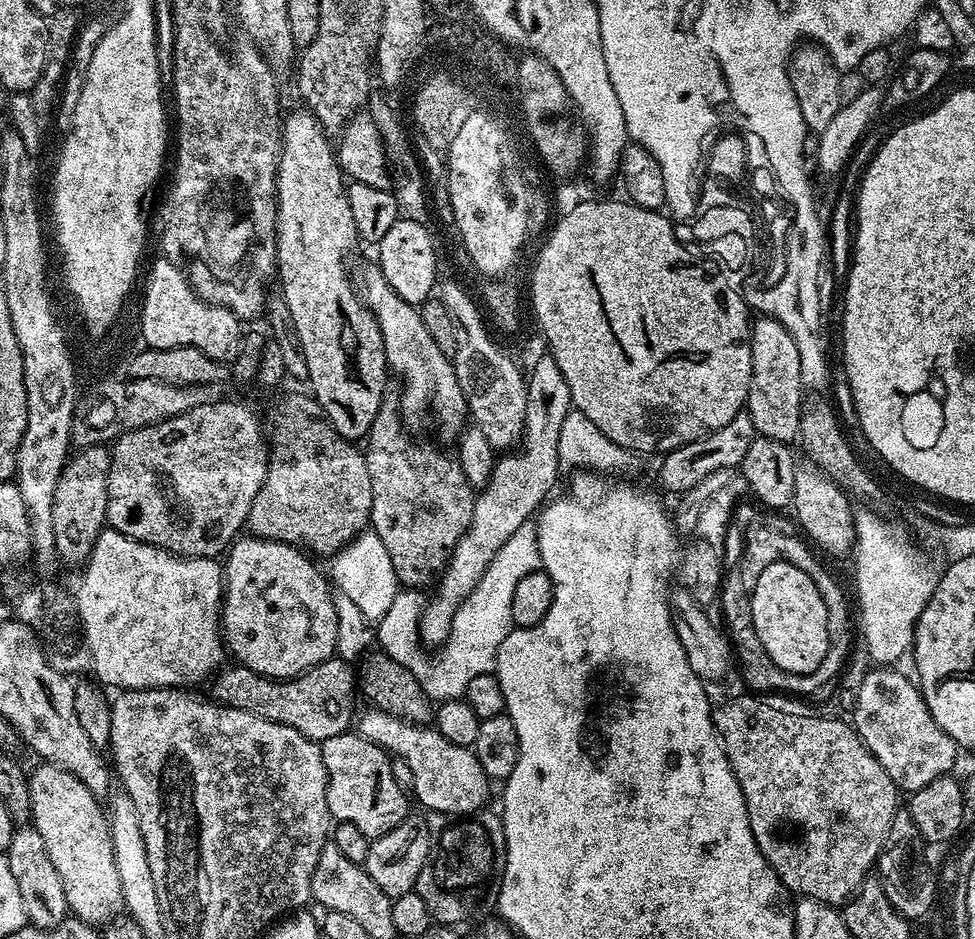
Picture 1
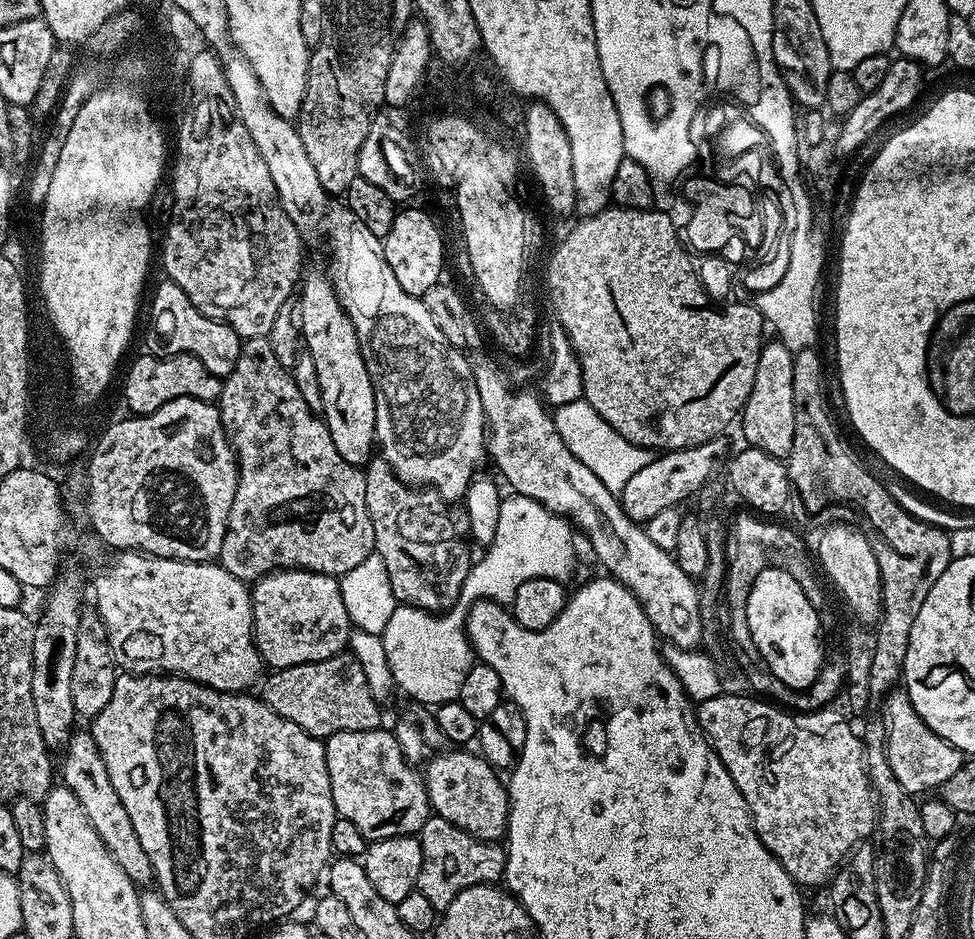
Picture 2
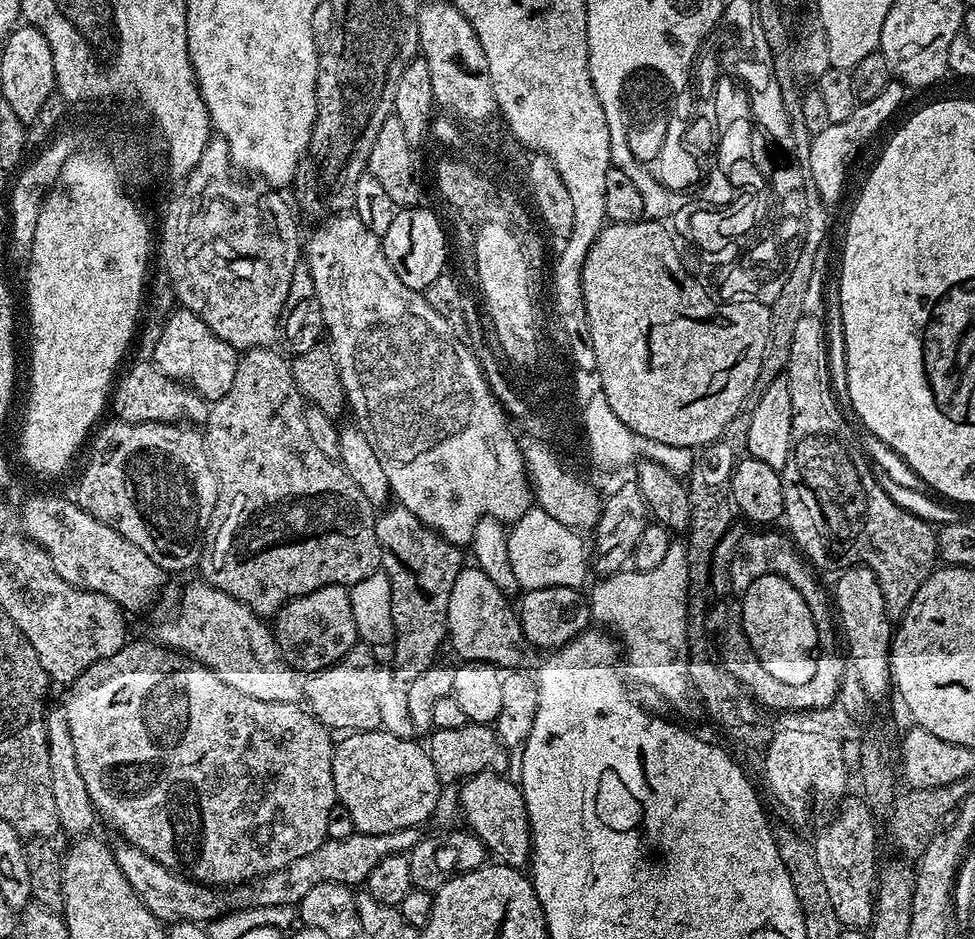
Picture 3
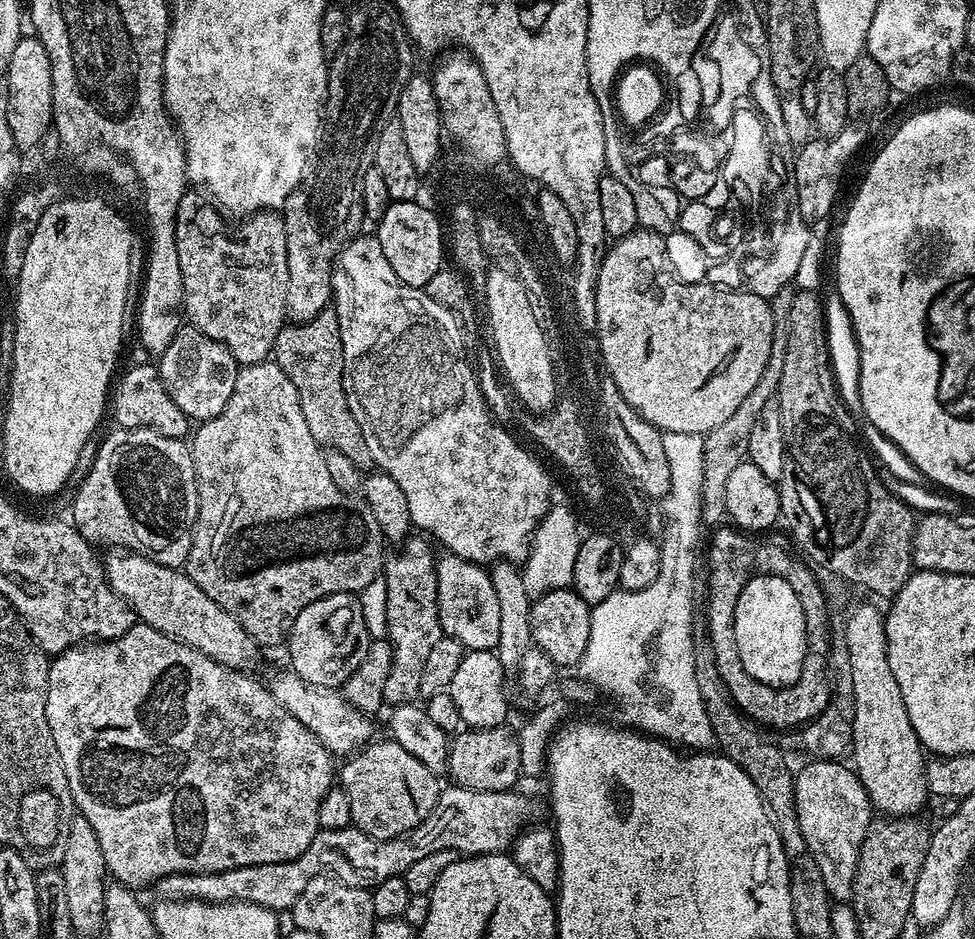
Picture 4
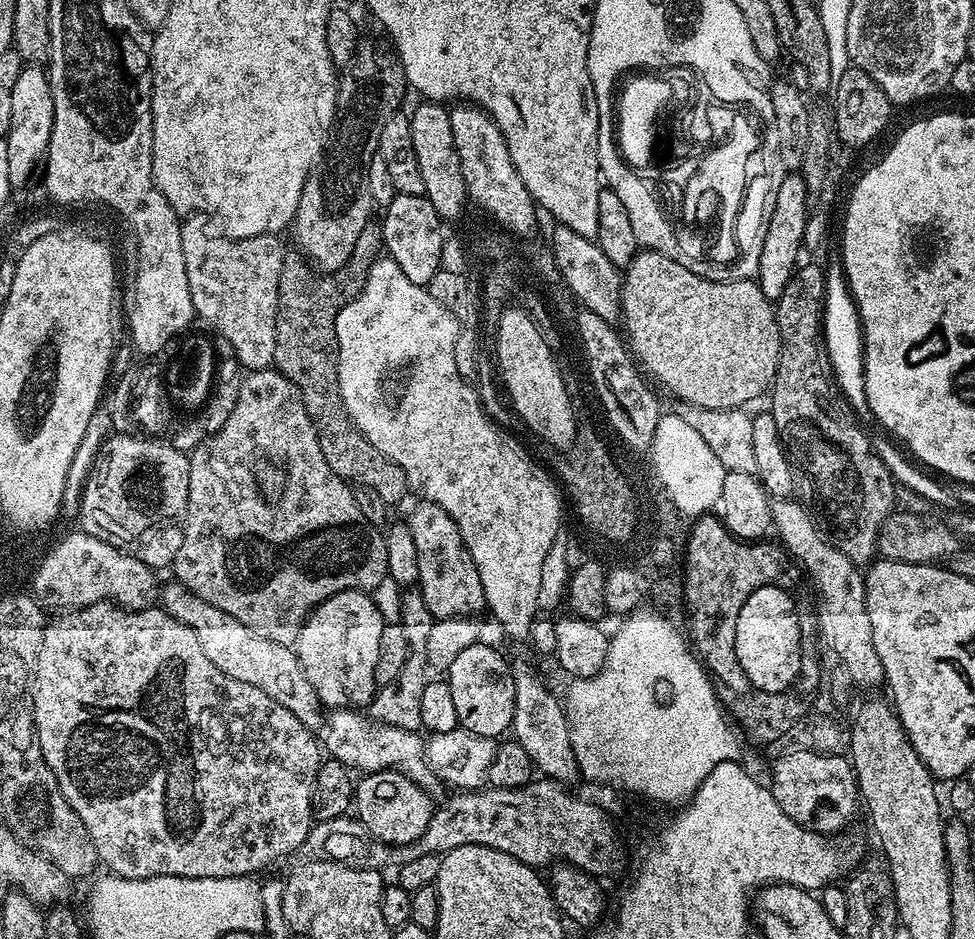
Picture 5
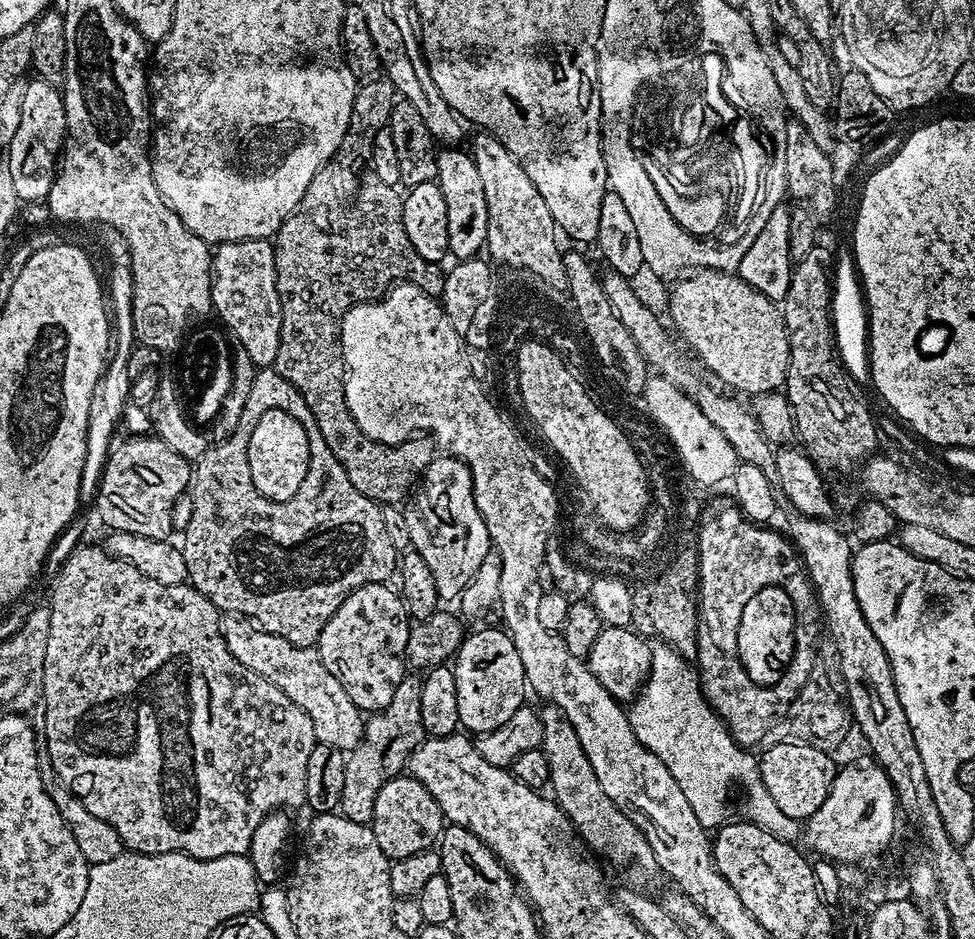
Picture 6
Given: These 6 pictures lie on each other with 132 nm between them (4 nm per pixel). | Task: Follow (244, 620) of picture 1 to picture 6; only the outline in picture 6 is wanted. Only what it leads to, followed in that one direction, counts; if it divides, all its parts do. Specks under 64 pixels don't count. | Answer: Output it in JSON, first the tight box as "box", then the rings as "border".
{"box":[318,583,406,714],"border":[[[387,583],[367,584],[351,592],[342,602],[342,606],[338,606],[330,622],[326,622],[318,641],[318,655],[322,666],[338,685],[343,699],[350,701],[364,714],[380,712],[386,706],[390,706],[394,690],[398,690],[398,686],[406,679],[404,659],[406,624],[402,619],[402,608],[398,603],[397,593],[393,589],[391,592],[388,587]]]}

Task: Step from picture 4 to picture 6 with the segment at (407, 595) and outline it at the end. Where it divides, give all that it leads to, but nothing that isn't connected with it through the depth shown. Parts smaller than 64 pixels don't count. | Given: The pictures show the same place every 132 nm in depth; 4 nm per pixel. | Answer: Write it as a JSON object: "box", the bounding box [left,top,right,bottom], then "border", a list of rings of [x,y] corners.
{"box":[339,678,425,825],"border":[[[406,678],[398,686],[398,690],[394,690],[394,698],[390,698],[390,706],[386,706],[380,712],[371,713],[365,719],[359,746],[347,753],[342,774],[339,815],[345,816],[350,822],[371,825],[374,798],[378,798],[378,790],[382,790],[386,782],[390,782],[407,769],[408,759],[425,739],[420,680]]]}

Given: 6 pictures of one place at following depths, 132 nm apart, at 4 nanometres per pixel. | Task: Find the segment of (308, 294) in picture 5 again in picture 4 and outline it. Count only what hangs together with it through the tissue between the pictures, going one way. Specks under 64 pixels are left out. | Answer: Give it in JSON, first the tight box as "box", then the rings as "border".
{"box":[274,311,372,465],"border":[[[335,311],[320,312],[305,324],[285,323],[276,339],[274,359],[286,378],[294,382],[306,426],[310,426],[310,434],[314,434],[319,444],[346,454],[354,464],[371,465],[372,455],[366,446],[366,438],[362,438],[362,426],[358,426],[358,418],[354,418],[346,398],[342,334]]]}

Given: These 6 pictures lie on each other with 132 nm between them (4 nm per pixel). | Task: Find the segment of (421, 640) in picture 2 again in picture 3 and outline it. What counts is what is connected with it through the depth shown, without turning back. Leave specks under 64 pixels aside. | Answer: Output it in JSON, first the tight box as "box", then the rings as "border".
{"box":[508,506,590,590],"border":[[[533,506],[528,509],[526,514],[522,514],[522,518],[520,520],[515,521],[511,525],[509,534],[508,534],[508,549],[510,550],[510,566],[514,570],[514,578],[516,579],[517,585],[521,589],[527,590],[529,588],[545,588],[546,586],[570,586],[571,588],[583,589],[584,579],[587,576],[590,576],[590,552],[586,547],[584,548],[584,540],[579,531],[574,528],[567,528],[562,524],[562,522],[558,522],[558,518],[552,518],[550,514],[546,514],[543,510],[541,510],[538,506]]]}

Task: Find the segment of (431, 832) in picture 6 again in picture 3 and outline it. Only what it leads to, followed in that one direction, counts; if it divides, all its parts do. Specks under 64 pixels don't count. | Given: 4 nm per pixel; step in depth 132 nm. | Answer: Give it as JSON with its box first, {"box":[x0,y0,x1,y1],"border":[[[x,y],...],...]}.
{"box":[332,730,442,834],"border":[[[377,730],[374,732],[353,732],[343,737],[345,740],[335,745],[332,754],[332,769],[334,770],[334,790],[338,803],[346,806],[346,810],[350,810],[350,818],[354,818],[354,826],[357,832],[365,832],[366,834],[390,834],[394,830],[402,830],[403,828],[420,828],[431,818],[436,812],[436,807],[440,804],[440,791],[442,785],[438,774],[434,774],[434,762],[430,762],[430,754],[425,745],[416,744],[415,739],[407,740],[406,738],[398,738],[394,734]]]}

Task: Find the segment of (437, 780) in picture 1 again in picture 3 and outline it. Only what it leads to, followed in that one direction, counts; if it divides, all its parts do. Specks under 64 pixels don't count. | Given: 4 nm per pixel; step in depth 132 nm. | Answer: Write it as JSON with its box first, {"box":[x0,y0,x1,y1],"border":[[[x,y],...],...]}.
{"box":[459,772,532,869],"border":[[[479,772],[459,785],[460,808],[468,819],[467,827],[476,833],[485,849],[492,852],[501,864],[523,869],[532,855],[532,827],[528,821],[528,811],[524,792],[515,779],[507,780],[507,775],[499,772]]]}

